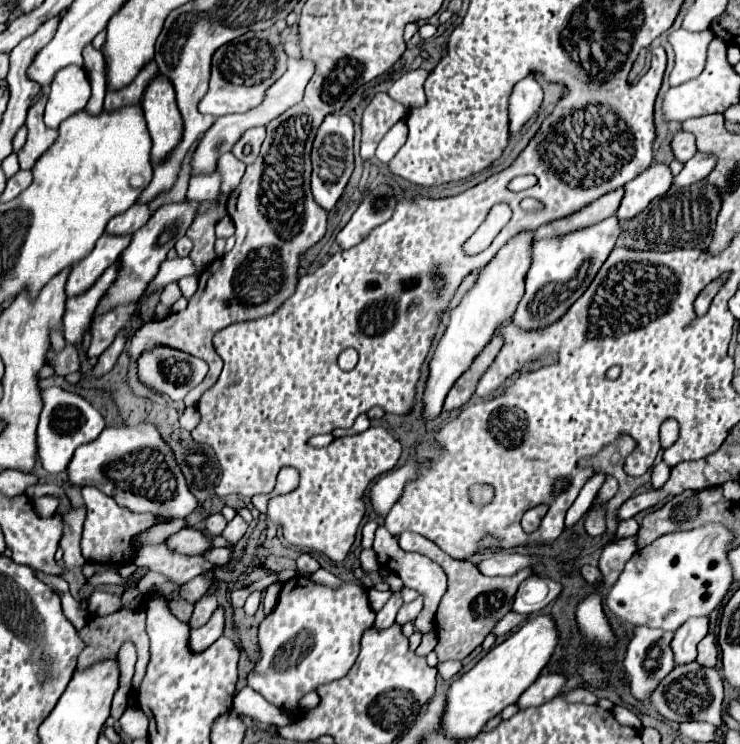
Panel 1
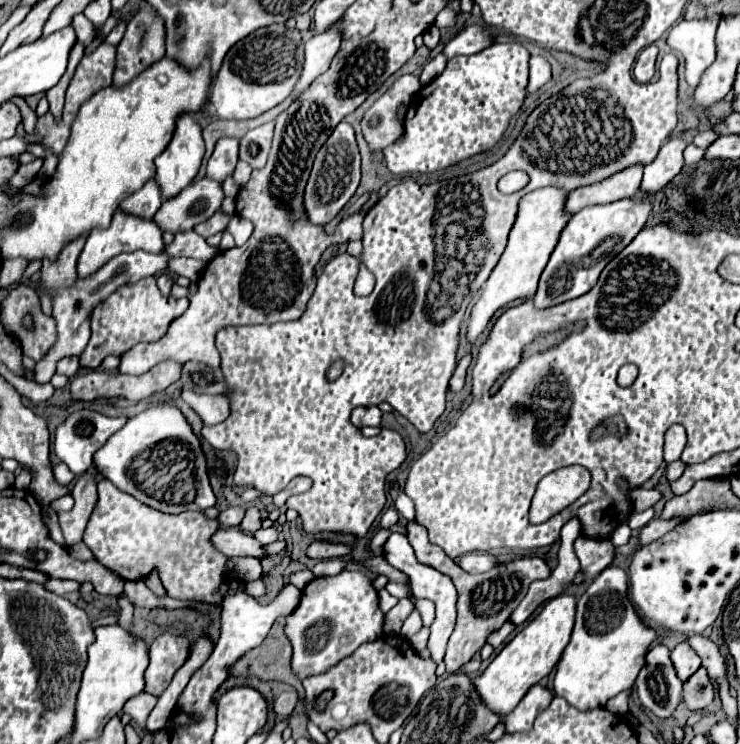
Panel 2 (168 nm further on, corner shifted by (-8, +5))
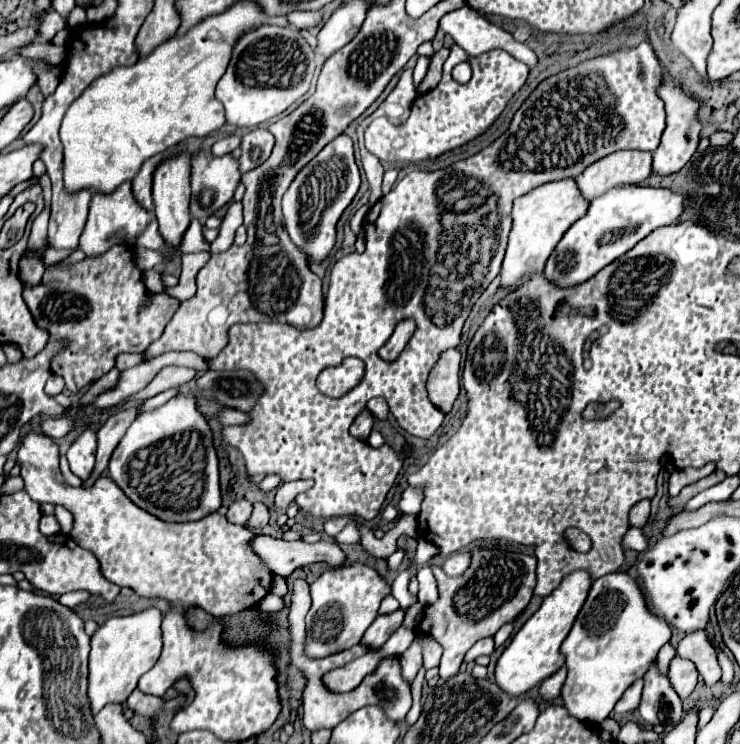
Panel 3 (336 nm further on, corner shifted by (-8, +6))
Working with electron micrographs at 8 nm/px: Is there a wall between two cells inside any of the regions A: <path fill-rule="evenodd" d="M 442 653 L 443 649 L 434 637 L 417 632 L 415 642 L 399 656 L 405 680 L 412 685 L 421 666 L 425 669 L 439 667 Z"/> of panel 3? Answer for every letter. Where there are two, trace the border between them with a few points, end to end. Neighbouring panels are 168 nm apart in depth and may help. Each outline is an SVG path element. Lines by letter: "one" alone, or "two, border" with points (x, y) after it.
A: two, border (415, 640), (419, 643), (423, 665)

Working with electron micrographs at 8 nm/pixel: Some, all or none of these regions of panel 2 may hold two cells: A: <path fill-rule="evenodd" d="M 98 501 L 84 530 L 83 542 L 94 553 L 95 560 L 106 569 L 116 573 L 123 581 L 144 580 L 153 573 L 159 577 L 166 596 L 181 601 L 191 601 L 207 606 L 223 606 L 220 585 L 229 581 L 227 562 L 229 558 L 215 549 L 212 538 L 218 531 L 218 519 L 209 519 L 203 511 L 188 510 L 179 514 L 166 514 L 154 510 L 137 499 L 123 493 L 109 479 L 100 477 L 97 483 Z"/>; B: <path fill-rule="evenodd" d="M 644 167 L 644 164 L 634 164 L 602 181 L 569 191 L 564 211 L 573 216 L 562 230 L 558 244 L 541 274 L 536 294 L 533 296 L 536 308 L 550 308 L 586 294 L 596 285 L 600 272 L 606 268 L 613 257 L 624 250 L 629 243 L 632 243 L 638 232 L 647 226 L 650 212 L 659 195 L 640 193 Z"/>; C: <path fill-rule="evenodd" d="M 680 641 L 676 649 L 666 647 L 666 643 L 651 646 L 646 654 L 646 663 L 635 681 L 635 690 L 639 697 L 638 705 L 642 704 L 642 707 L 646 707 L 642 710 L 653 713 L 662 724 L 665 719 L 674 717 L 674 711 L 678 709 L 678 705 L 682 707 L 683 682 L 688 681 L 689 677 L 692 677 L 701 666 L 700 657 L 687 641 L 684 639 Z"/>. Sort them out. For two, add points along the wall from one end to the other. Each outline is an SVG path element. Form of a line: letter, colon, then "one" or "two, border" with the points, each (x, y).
A: one
B: two, border (639, 193), (604, 204), (591, 204), (573, 214)
C: two, border (671, 649), (669, 658), (675, 672), (683, 681)

